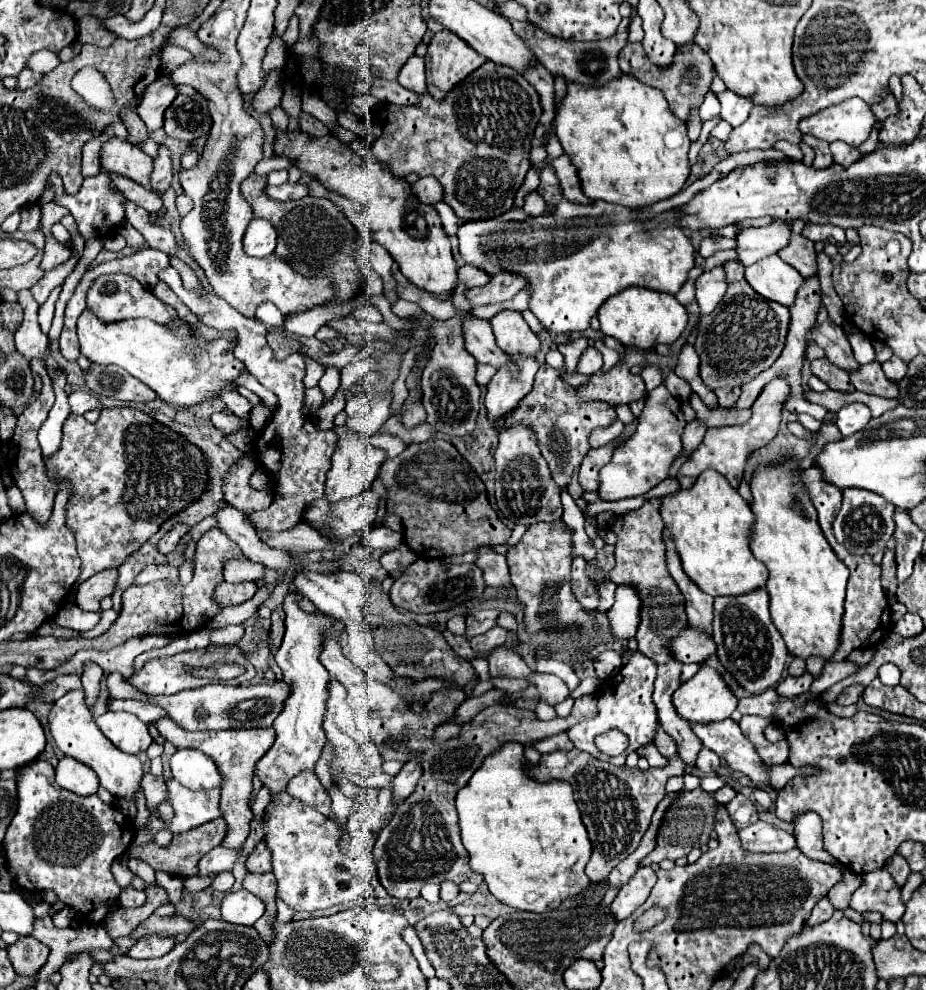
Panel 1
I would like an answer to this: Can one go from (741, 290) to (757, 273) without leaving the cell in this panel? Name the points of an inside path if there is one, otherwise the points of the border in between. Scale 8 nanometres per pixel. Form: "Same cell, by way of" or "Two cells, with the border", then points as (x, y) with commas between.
Two cells, with the border (745, 267), (745, 279), (762, 298), (786, 305), (786, 308), (790, 309)

